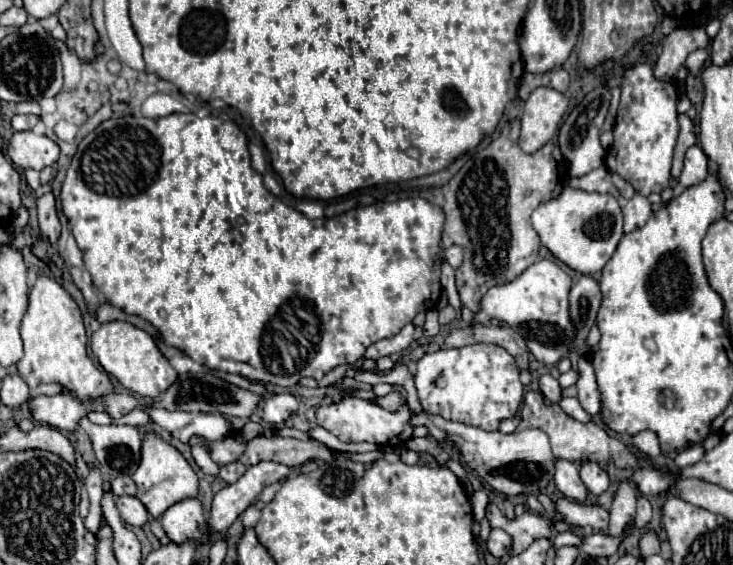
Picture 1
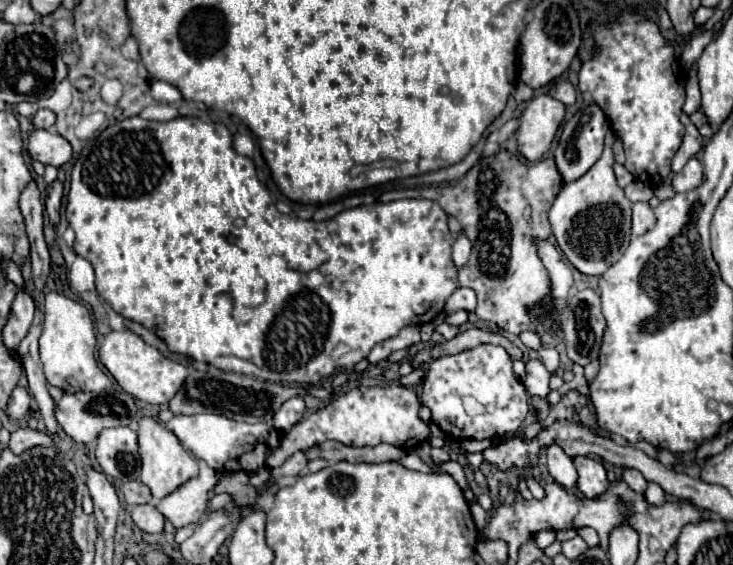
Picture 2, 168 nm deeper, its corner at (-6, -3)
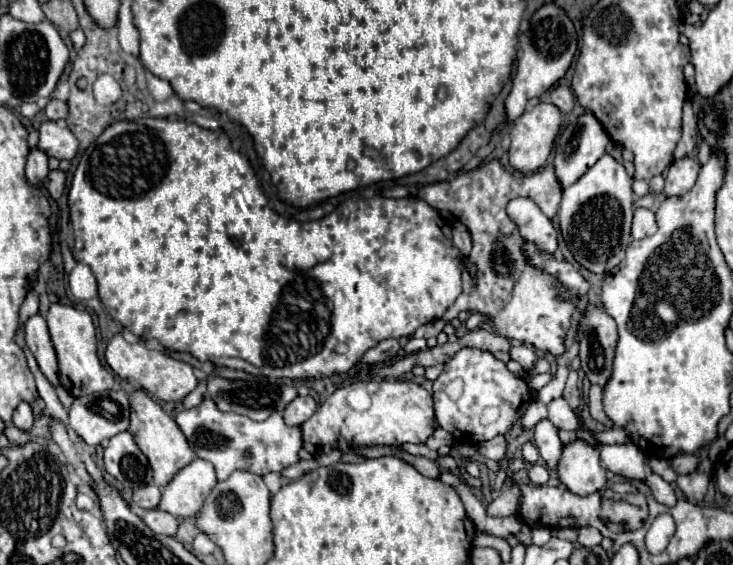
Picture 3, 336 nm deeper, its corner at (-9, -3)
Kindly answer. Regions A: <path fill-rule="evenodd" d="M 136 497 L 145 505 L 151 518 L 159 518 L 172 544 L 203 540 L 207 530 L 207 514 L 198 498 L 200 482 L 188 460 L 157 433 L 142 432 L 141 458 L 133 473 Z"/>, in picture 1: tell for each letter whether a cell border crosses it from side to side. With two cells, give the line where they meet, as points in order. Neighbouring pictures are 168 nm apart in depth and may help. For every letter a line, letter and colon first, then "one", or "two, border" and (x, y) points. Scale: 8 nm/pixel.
A: two, border (197, 496), (189, 496), (173, 502), (159, 518)

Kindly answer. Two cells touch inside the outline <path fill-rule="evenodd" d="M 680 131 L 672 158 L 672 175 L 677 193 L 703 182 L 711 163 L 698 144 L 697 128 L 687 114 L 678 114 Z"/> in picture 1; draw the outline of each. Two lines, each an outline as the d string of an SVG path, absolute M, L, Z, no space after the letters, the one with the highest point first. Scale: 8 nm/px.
M678 114L678 122L680 131L674 148L672 169L670 169L670 175L672 175L674 181L678 180L681 170L683 170L687 149L698 144L697 128L692 120L687 117L687 114Z
M700 144L689 147L685 153L683 170L681 170L680 177L674 183L677 193L703 182L708 176L709 167L711 167L711 163Z

